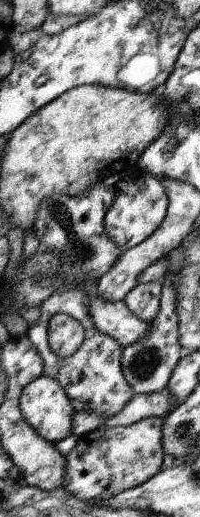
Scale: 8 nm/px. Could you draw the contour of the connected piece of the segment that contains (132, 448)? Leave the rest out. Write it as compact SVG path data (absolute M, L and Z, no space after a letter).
M148 417L128 426L102 425L78 438L78 445L65 455L64 487L81 501L109 499L133 489L161 472L163 418Z

